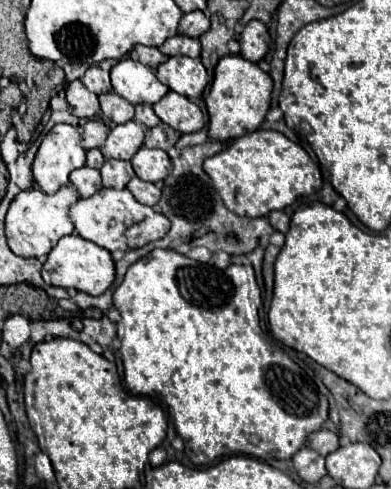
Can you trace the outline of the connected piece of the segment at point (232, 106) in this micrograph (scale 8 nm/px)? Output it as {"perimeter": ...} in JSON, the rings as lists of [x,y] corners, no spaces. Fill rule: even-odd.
{"perimeter":[[[241,54],[223,56],[215,68],[209,98],[205,100],[209,112],[209,138],[225,142],[257,130],[269,110],[271,92],[273,92],[271,76],[263,72],[255,62],[245,60]]]}

